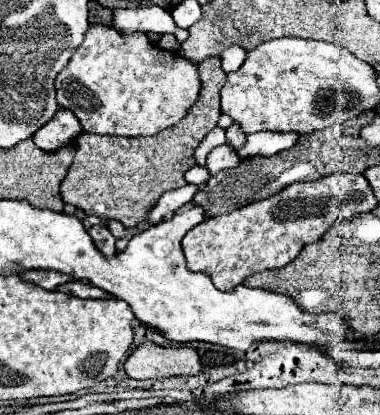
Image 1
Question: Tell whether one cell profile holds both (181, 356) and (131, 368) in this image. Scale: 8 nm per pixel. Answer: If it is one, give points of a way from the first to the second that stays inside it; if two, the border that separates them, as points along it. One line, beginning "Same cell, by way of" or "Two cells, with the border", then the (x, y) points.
Same cell, by way of (156, 359)

